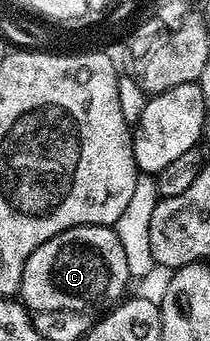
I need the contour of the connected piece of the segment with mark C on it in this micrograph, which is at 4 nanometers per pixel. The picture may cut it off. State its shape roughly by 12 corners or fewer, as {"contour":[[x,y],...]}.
{"contour":[[74,226],[25,260],[28,311],[86,311],[129,281],[109,226]]}

